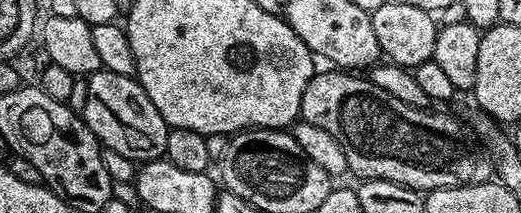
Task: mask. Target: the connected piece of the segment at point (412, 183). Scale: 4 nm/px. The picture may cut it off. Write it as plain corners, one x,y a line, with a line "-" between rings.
344,69
321,70
312,76
306,85
306,93
302,93
300,119
310,125
318,125
318,129
326,129
338,145
342,145
342,153
346,153
348,171
360,175
361,180
385,179
398,185
406,185
410,189
427,193
443,187
465,187
475,183
486,183
493,178
494,164
488,155
478,146
477,140
452,115
435,115
434,112
419,111
419,106
398,101
398,97
390,97
386,89
378,89
371,78
359,79
359,74
349,73

